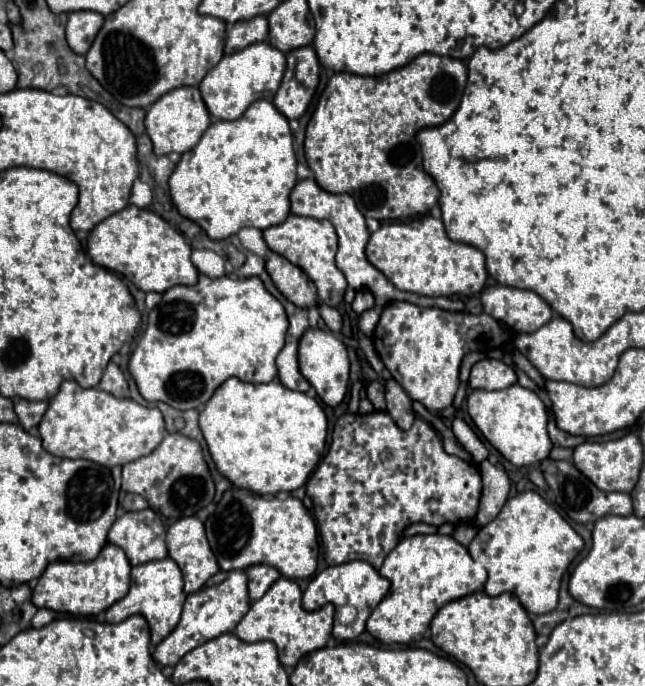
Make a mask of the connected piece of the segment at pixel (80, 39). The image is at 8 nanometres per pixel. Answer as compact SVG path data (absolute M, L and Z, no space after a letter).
M72 12L66 24L66 40L68 46L76 52L76 54L86 54L92 40L96 38L100 26L104 22L104 16L98 12Z

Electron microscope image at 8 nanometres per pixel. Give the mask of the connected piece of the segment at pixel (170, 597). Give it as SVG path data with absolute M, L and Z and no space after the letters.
M162 558L162 560L152 560L146 564L138 564L132 568L132 584L130 592L114 602L112 608L106 610L106 622L118 624L126 620L132 614L142 614L152 630L152 644L160 644L178 624L180 614L182 614L182 604L186 600L184 594L184 580L178 564L172 558Z

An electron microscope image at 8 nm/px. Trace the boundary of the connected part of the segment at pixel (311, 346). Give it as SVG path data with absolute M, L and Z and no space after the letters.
M308 328L306 334L300 338L300 350L298 350L298 362L302 376L316 388L318 396L328 406L338 406L348 388L348 372L350 372L350 360L346 346L330 332L320 328Z

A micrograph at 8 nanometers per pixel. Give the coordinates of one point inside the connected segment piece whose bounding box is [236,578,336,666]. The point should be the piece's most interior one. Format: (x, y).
(278, 616)

